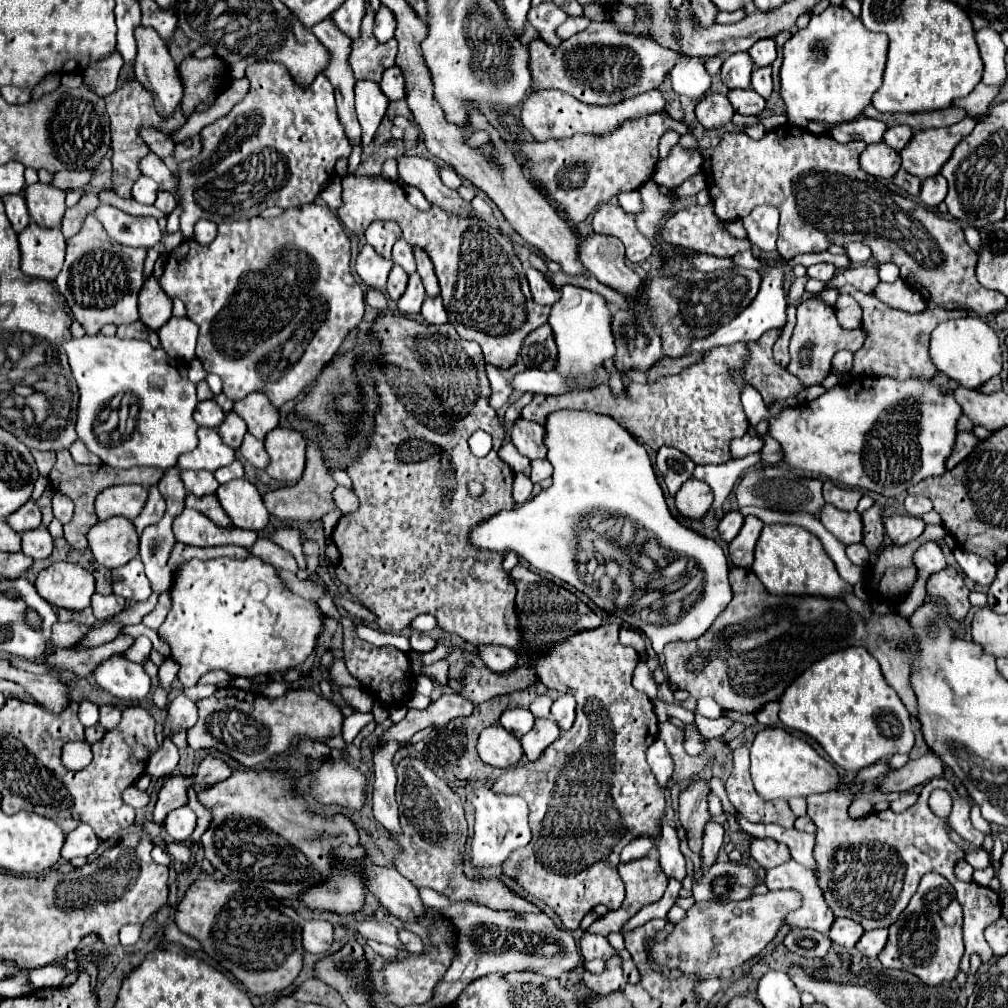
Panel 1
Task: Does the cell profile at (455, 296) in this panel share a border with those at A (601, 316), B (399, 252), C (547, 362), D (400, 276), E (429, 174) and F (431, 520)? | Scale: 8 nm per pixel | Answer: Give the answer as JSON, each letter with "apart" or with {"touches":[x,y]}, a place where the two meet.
{"A":{"touches":[548,314]},"B":{"touches":[407,242]},"C":{"touches":[527,334]},"D":"apart","E":{"touches":[452,213]},"F":{"touches":[468,340]}}

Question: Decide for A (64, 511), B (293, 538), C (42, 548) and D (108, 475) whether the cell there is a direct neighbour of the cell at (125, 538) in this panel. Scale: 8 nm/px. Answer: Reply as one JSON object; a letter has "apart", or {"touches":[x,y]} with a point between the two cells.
{"A":"apart","B":"apart","C":"apart","D":{"touches":[88,531]}}

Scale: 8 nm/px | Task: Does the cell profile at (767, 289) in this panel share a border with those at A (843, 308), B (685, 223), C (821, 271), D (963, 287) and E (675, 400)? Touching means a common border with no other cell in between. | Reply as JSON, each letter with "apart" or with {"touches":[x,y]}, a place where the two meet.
{"A":"apart","B":{"touches":[740,251]},"C":{"touches":[823,262]},"D":{"touches":[805,253]},"E":{"touches":[726,344]}}

